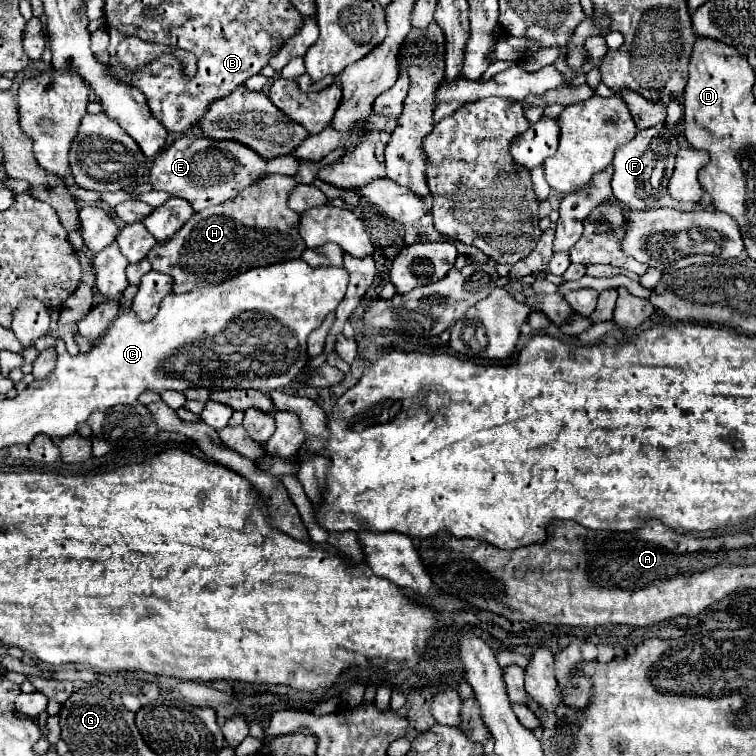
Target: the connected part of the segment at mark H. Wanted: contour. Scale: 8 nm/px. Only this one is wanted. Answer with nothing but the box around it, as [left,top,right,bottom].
[148,176,306,294]

